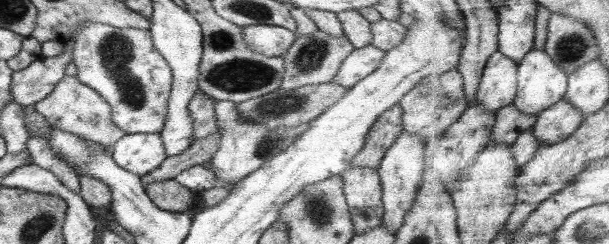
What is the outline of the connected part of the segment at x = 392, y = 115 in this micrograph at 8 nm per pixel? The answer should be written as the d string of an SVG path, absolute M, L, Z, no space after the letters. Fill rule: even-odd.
M397 104L374 120L374 125L366 134L363 148L351 162L352 167L378 169L385 152L389 151L391 144L403 131L402 116L403 109Z

